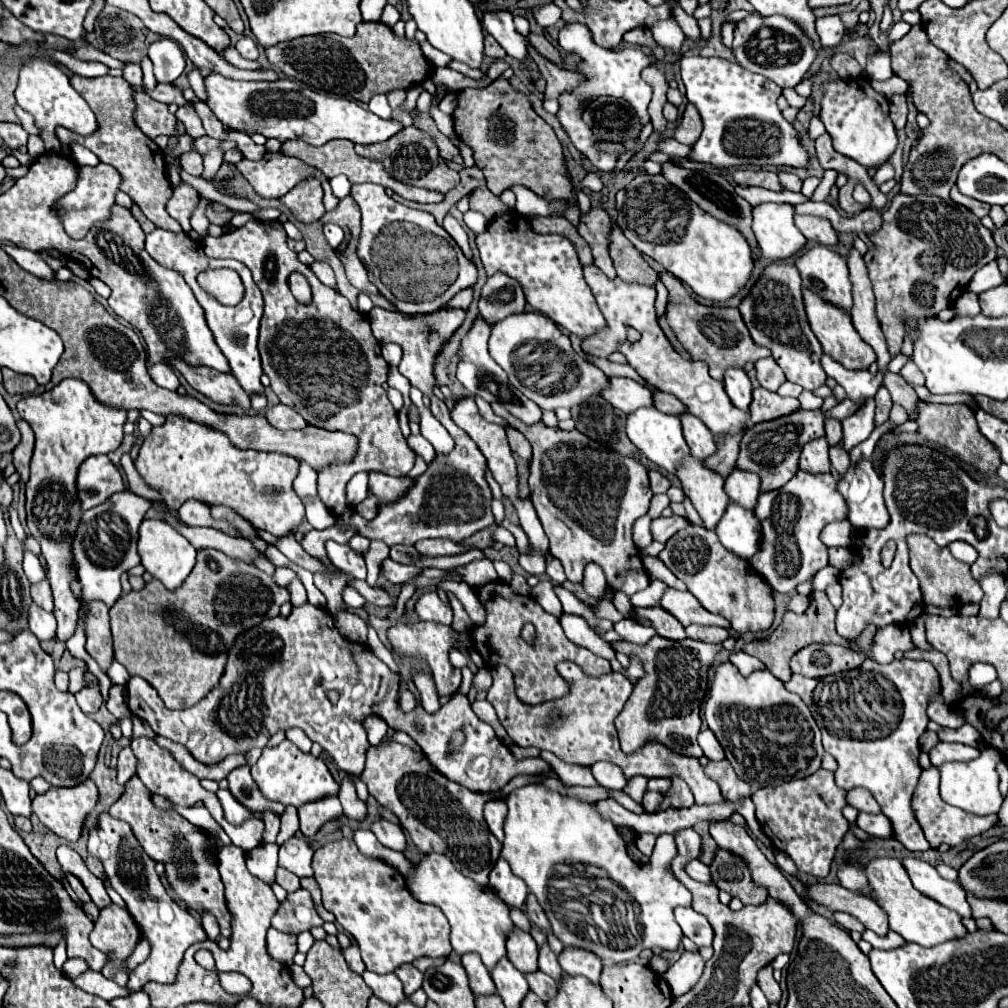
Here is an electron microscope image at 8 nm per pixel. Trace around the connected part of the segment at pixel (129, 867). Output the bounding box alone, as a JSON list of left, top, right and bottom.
[88,812,206,992]

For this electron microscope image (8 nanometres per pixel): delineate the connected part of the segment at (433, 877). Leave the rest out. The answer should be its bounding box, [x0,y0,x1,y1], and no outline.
[406,854,514,970]

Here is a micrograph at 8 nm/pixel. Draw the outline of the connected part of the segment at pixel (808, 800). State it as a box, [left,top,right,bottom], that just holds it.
[752,768,850,878]

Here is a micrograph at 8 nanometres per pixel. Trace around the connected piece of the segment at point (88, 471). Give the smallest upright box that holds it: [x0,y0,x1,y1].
[78,454,126,510]

